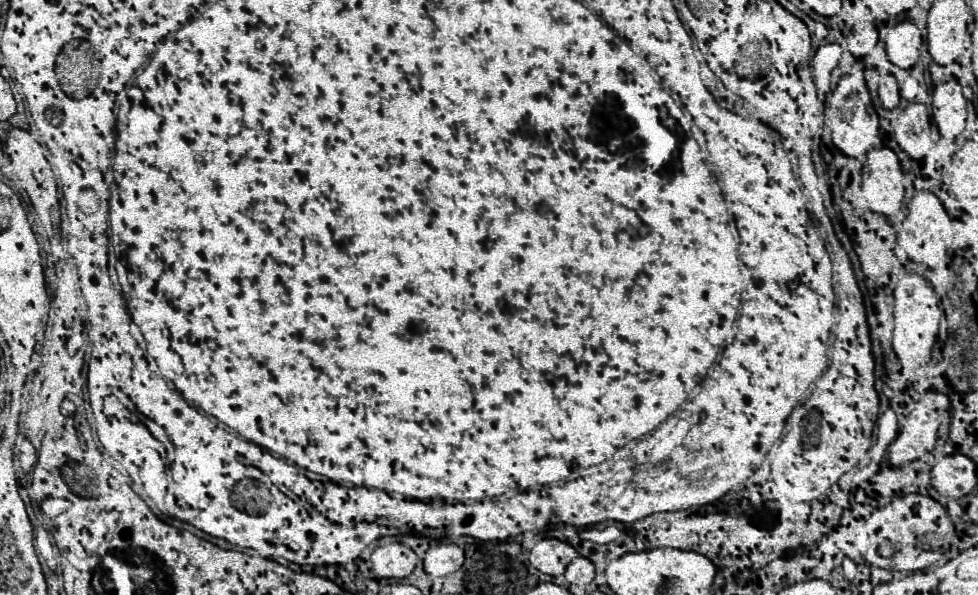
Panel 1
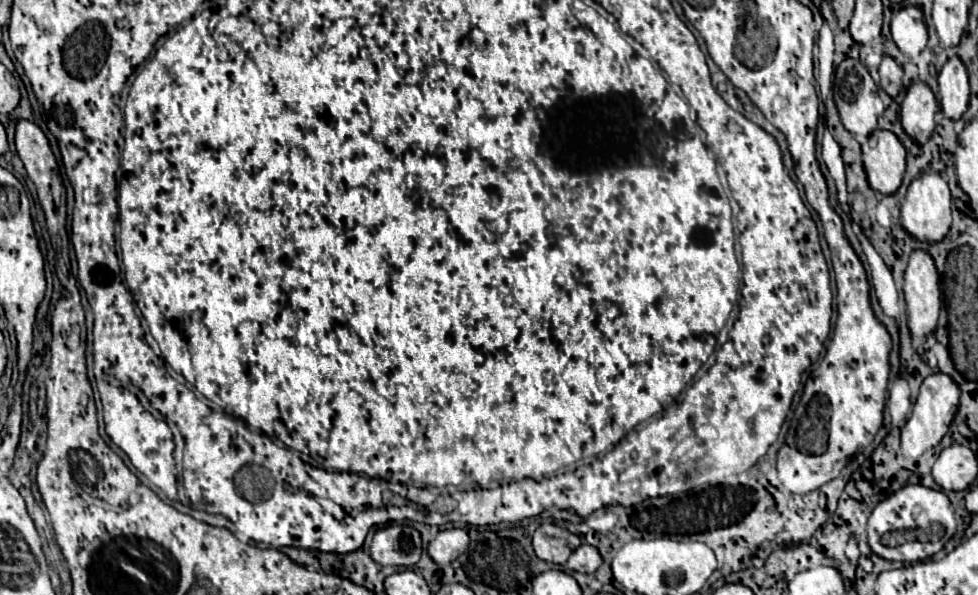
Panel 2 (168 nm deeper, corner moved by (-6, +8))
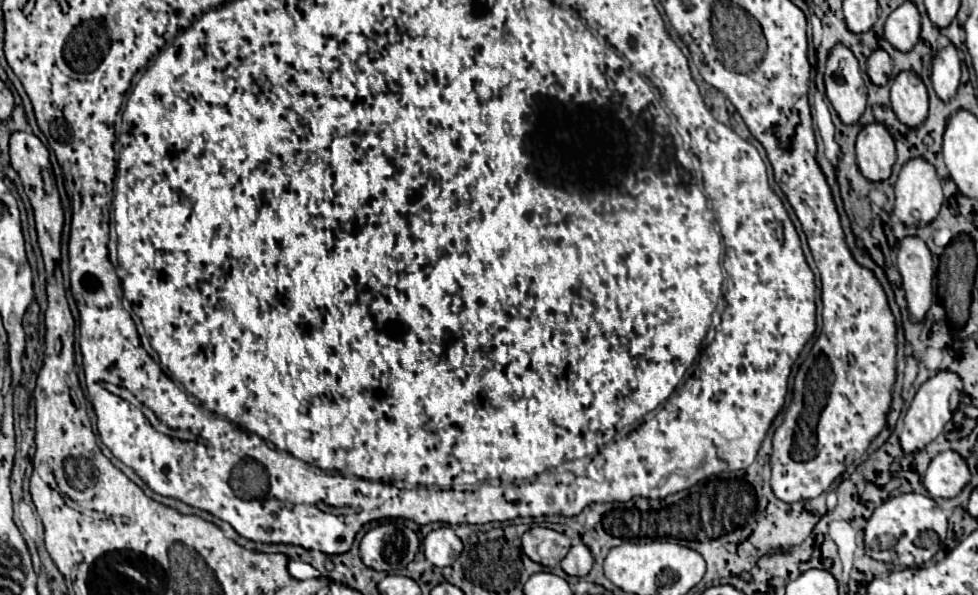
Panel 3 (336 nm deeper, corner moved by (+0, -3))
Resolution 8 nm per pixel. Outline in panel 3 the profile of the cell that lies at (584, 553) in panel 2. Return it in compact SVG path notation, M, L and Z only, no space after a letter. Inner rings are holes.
M577 543L569 549L569 553L563 557L561 561L561 567L567 575L577 575L577 577L583 577L591 571L593 567L593 557L587 549L587 545L583 543Z

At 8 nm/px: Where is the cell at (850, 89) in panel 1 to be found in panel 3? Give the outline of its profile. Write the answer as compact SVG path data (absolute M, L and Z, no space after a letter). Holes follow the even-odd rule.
M835 43L831 49L825 69L825 87L827 97L841 121L847 125L857 123L865 111L867 87L859 71L857 57L849 47L843 47L843 43Z

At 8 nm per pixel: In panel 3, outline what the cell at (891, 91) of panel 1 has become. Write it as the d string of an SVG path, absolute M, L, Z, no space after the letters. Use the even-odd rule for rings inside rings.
M883 49L873 51L867 59L867 75L875 85L887 85L891 75L891 57Z

